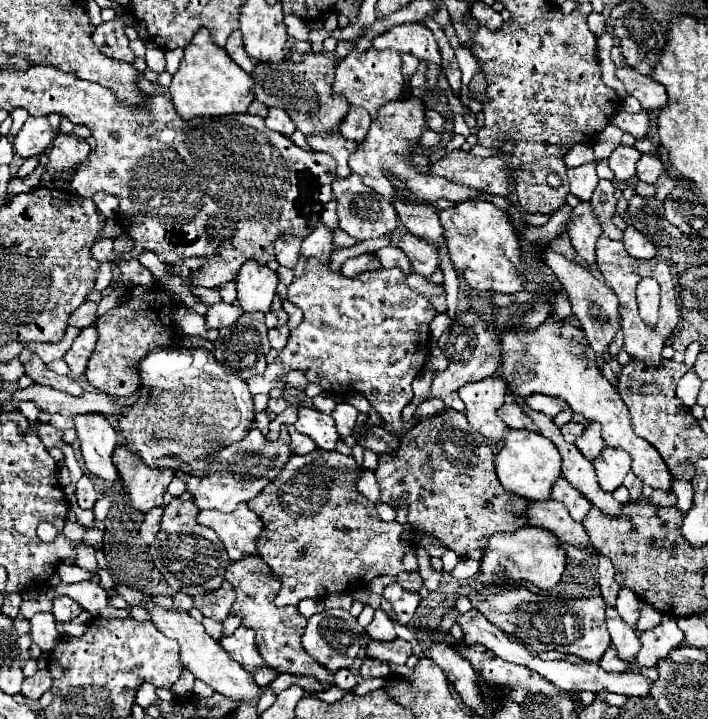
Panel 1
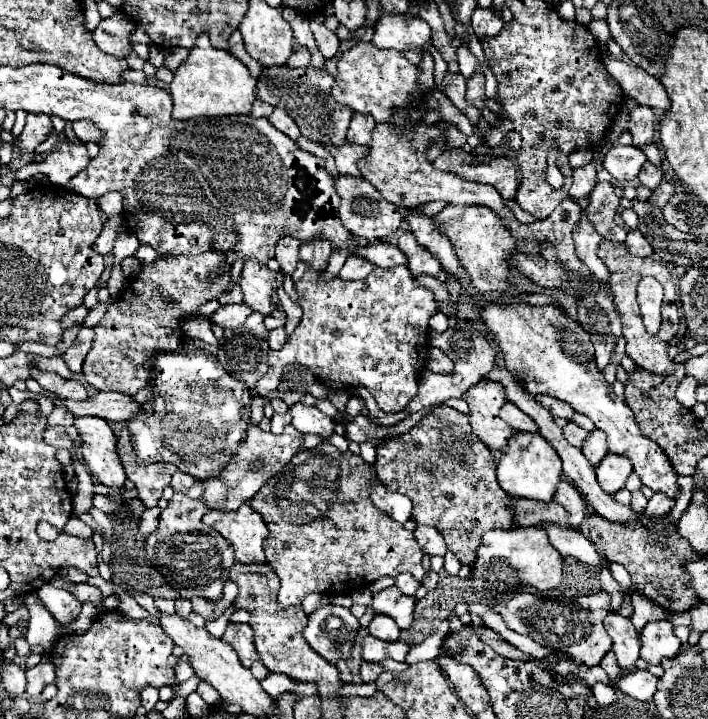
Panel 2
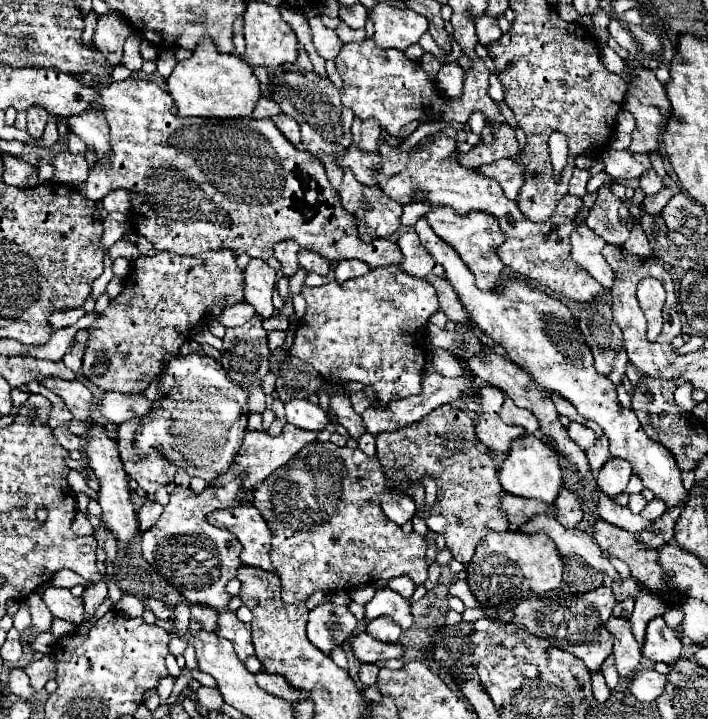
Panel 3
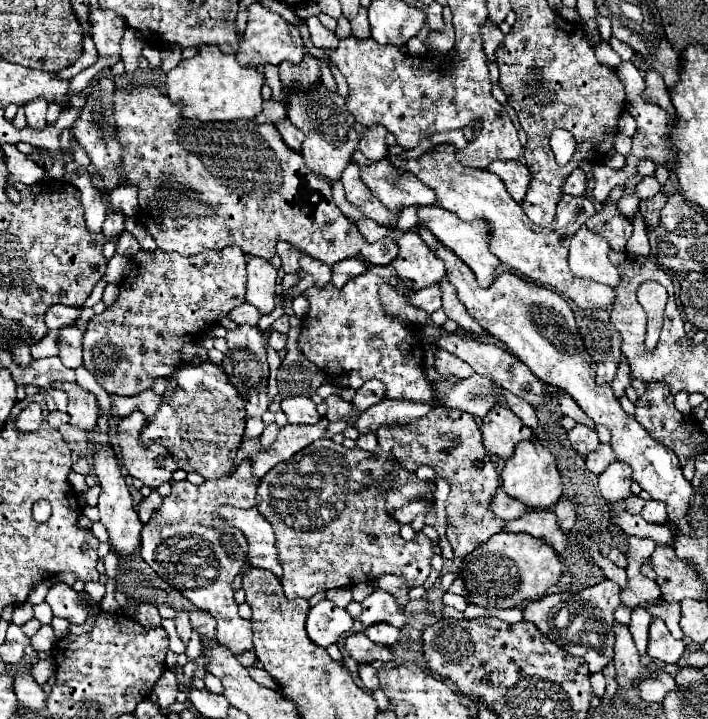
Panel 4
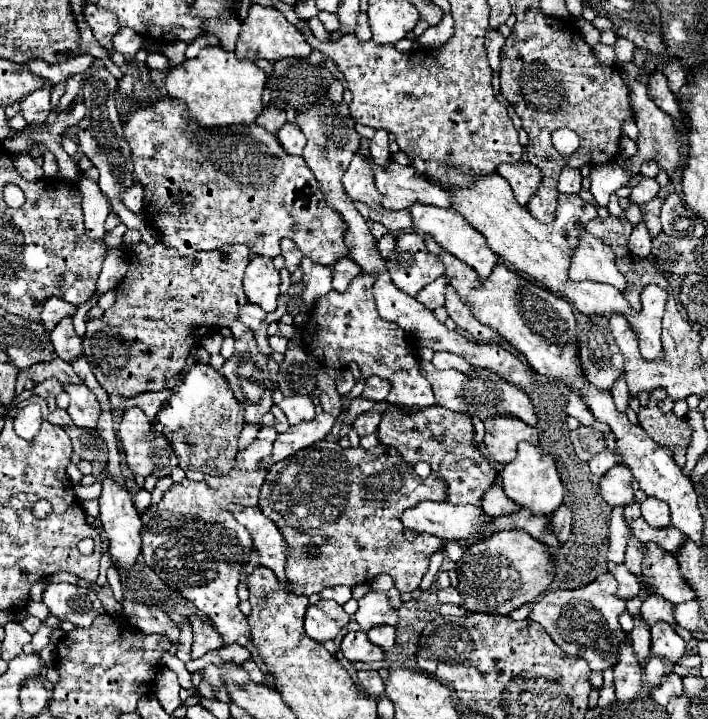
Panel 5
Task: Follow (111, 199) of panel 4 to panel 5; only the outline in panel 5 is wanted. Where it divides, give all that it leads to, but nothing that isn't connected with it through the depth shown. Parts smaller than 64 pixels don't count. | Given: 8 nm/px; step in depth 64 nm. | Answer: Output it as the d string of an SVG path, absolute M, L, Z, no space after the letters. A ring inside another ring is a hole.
M134 184L130 190L126 190L122 196L124 204L136 214L142 210L142 204L144 204L144 186L142 184Z

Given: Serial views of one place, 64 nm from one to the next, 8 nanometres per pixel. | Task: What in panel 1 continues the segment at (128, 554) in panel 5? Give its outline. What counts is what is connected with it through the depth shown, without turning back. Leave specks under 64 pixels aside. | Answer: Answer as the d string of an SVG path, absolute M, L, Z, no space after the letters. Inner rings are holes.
M102 414L76 416L80 450L90 474L106 482L120 482L120 472L112 460L118 446L118 434Z

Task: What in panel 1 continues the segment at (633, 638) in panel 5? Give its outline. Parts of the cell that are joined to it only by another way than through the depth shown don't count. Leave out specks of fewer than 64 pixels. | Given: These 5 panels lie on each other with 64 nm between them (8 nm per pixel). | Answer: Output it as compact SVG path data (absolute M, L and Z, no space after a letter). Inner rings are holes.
M640 600L640 618L636 622L636 630L649 630L660 624L660 620L664 618L664 614L660 610L654 610L652 606L648 606L648 602Z

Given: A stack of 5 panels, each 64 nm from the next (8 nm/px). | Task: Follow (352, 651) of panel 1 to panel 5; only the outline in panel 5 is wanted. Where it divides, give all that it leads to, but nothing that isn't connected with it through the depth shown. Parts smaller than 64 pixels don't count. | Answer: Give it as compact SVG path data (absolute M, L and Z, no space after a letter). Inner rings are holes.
M320 600L308 606L304 616L304 628L312 640L324 642L336 638L336 634L348 624L348 620L350 616L334 600Z

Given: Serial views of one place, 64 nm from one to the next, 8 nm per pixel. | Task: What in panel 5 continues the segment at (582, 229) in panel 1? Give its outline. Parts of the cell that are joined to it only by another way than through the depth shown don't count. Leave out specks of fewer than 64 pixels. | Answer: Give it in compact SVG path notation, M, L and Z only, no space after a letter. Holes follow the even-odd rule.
M582 232L580 244L572 256L570 276L574 280L596 280L616 286L620 292L628 290L626 278L616 268L616 256L614 252L596 236Z

